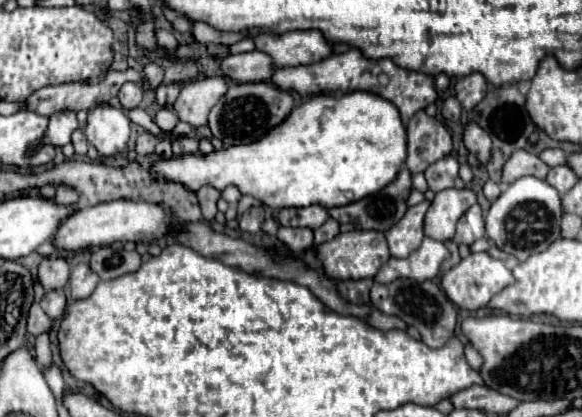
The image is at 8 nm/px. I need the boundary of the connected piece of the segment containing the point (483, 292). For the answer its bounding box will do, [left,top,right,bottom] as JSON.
[441,253,515,311]

